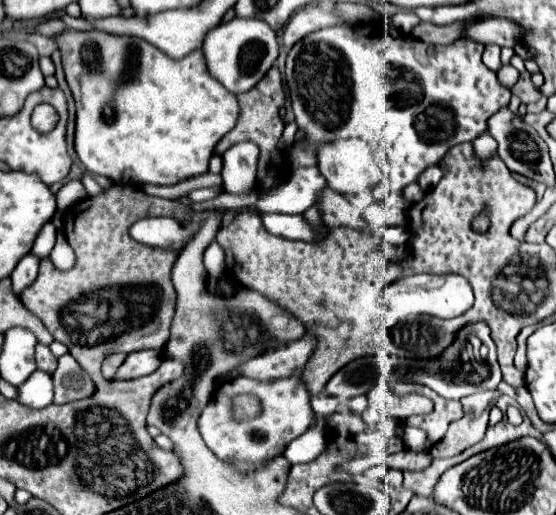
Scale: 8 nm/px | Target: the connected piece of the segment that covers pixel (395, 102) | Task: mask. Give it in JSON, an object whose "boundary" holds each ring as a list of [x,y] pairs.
{"boundary":[[[377,18],[375,22],[369,22],[369,24],[361,24],[357,28],[351,28],[347,24],[341,24],[341,26],[331,26],[331,28],[323,28],[323,30],[317,30],[317,32],[311,32],[309,36],[305,36],[303,40],[299,40],[289,56],[287,56],[287,72],[285,72],[285,80],[287,80],[287,88],[289,88],[289,100],[291,100],[291,108],[293,108],[293,114],[295,114],[295,122],[299,126],[299,130],[303,132],[303,138],[297,140],[289,150],[289,160],[291,164],[297,168],[297,166],[317,166],[317,156],[315,156],[315,148],[319,144],[325,144],[325,142],[335,142],[335,140],[347,140],[347,138],[359,138],[363,142],[367,142],[371,148],[377,148],[381,146],[385,150],[385,162],[381,164],[381,170],[385,172],[385,176],[389,178],[391,182],[391,190],[399,192],[403,190],[407,184],[413,184],[419,174],[423,174],[427,168],[435,166],[439,162],[439,158],[447,152],[447,148],[455,146],[455,144],[461,144],[461,142],[473,142],[477,136],[481,136],[485,130],[487,130],[487,120],[489,116],[493,116],[495,112],[499,112],[499,108],[507,106],[509,100],[511,100],[511,92],[509,88],[501,86],[499,80],[497,80],[497,74],[491,72],[483,62],[481,62],[481,54],[483,54],[483,44],[479,42],[471,42],[471,40],[457,40],[453,44],[447,44],[447,46],[433,46],[433,44],[425,44],[425,42],[419,42],[415,38],[411,38],[409,34],[403,34],[399,30],[393,30],[391,22],[379,22],[381,18]]]}

